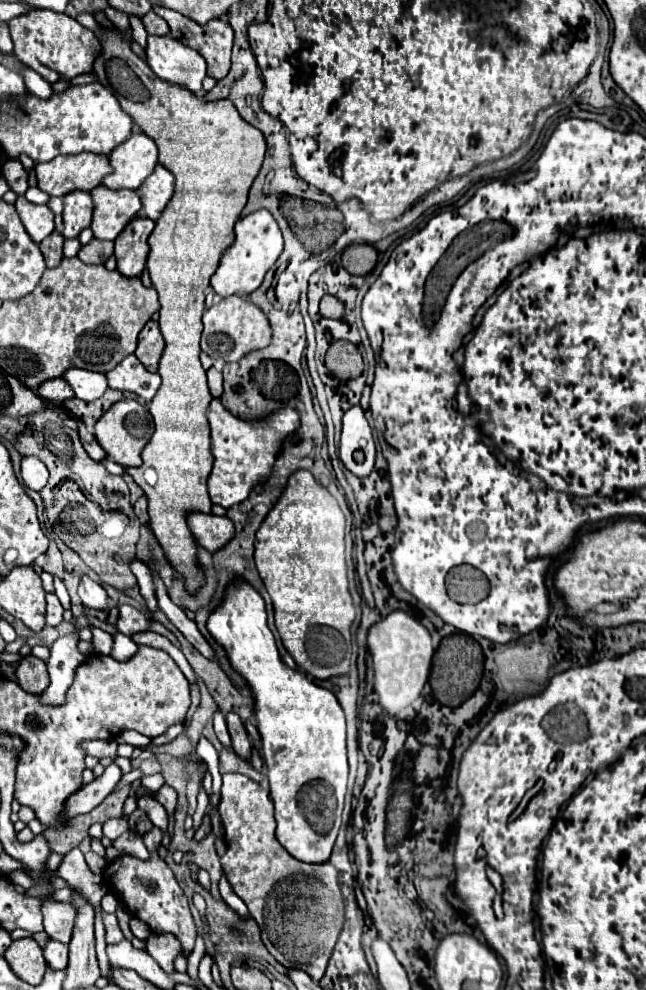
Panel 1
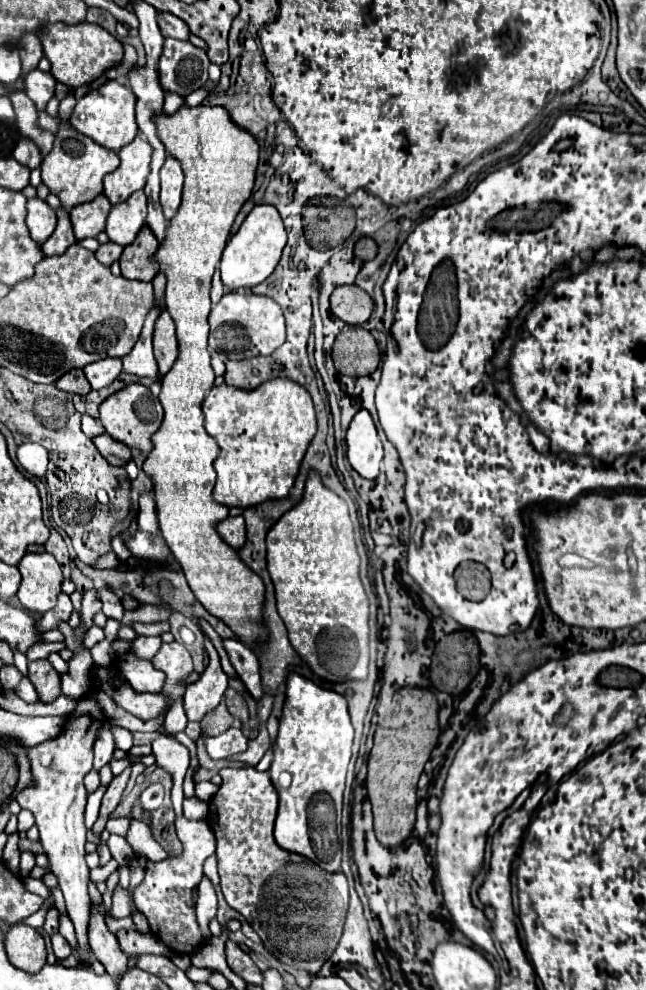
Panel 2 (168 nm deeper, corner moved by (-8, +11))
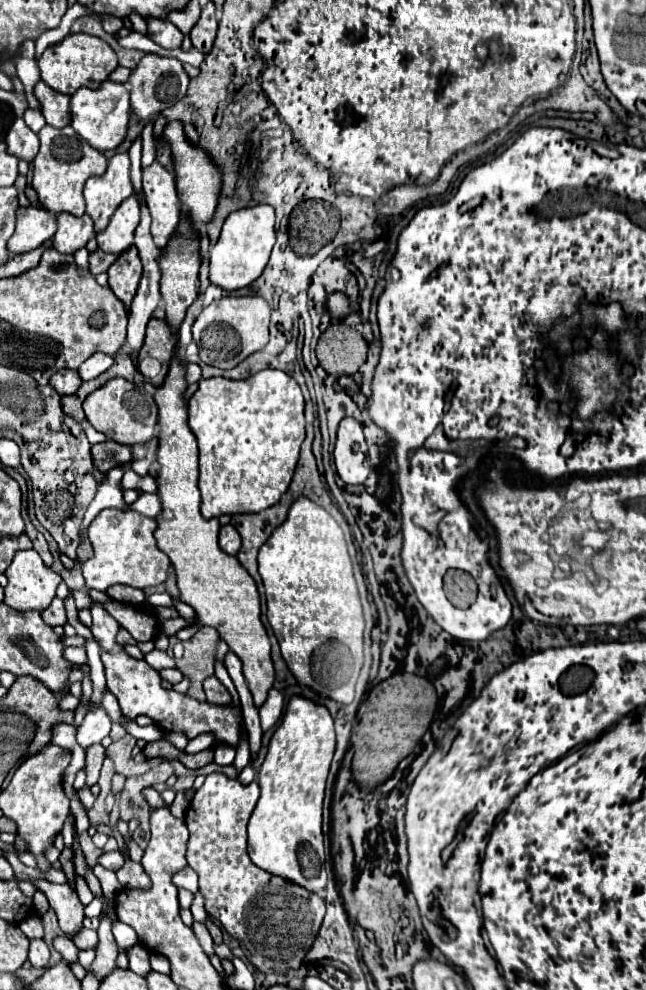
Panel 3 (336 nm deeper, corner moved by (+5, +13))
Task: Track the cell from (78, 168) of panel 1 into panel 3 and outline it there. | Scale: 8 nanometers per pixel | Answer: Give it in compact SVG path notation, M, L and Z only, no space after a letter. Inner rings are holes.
M47 124L39 130L39 140L41 140L41 150L33 160L31 186L35 188L41 206L55 214L59 214L59 212L69 212L73 216L85 214L83 186L85 186L87 178L105 174L105 170L107 170L105 154L101 154L99 150L89 146L89 142L85 142L81 136L77 136L71 126L53 128Z

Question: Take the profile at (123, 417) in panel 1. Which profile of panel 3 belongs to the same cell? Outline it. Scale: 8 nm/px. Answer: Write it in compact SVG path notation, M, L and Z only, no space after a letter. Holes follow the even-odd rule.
M113 378L105 386L89 394L83 402L83 410L93 428L97 428L107 438L119 444L127 444L127 446L145 444L155 436L153 414L155 414L155 424L157 424L157 406L153 404L153 396L141 392L133 382L127 382L125 378Z

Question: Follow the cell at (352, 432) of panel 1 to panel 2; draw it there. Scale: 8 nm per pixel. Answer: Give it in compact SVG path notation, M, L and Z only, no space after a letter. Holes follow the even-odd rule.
M360 410L346 432L346 446L348 446L348 462L350 466L368 480L374 480L380 474L382 464L382 442L378 438L376 426L372 422L370 412Z

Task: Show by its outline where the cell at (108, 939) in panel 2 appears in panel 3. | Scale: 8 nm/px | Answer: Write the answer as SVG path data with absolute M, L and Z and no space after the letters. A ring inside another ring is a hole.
M35 880L35 888L43 890L51 908L57 912L59 926L67 936L75 936L83 928L85 906L81 904L77 890L69 884L51 884L47 880Z

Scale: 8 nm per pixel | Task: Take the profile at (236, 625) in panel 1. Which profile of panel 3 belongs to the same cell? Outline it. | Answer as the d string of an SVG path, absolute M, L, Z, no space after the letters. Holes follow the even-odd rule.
M291 696L287 702L283 722L275 730L267 756L261 764L257 782L261 786L261 798L251 814L249 820L249 856L251 860L271 872L279 874L291 882L297 882L311 892L321 892L327 884L325 872L325 850L323 850L323 834L321 834L321 810L323 810L323 796L325 796L325 780L329 774L329 766L335 752L335 730L333 718L329 710L309 698Z

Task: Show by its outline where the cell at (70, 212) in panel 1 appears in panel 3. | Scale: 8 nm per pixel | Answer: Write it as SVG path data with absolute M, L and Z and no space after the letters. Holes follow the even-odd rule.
M61 212L57 216L57 234L53 236L53 248L63 254L73 254L75 250L83 248L93 236L93 220L87 214L73 216Z

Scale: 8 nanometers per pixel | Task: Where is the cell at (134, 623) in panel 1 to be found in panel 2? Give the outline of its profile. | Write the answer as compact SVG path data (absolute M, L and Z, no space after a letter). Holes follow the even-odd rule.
M142 494L140 496L140 516L138 516L138 526L146 532L158 532L158 520L156 520L156 504L152 494Z

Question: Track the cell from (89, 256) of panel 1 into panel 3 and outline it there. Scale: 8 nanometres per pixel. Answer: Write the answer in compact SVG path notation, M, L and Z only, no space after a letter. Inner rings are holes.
M97 248L95 252L89 254L89 270L93 274L99 274L99 272L107 272L107 268L117 260L115 254L107 254L103 252L101 248Z

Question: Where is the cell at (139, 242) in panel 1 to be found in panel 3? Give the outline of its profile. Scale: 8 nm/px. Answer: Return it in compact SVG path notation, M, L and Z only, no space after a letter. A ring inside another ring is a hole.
M135 246L125 250L125 254L119 254L117 260L113 262L113 266L107 270L111 290L115 292L115 296L119 300L125 302L127 308L131 306L131 300L137 292L141 272L143 272L143 266L141 266L141 260L139 260Z

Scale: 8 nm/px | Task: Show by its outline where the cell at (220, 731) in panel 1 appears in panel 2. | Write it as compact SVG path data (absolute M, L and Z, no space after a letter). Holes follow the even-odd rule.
M234 726L220 736L214 736L214 738L208 736L204 746L206 746L206 754L212 760L222 760L222 758L228 758L232 754L244 752L248 748L248 738L242 734L242 730L238 726Z

